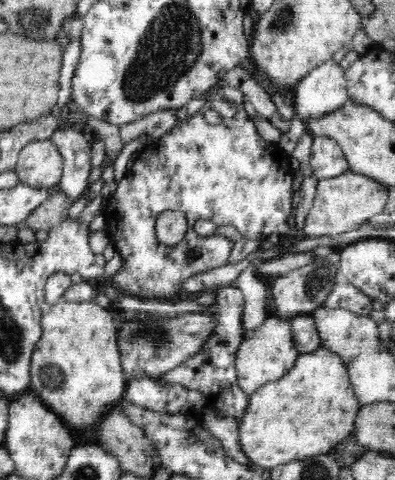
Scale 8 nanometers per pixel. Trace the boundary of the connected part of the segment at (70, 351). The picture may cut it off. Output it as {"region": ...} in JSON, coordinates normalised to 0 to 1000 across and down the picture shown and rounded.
{"region":[[[154,623],[104,658],[109,696],[78,744],[71,815],[89,819],[116,850],[182,892],[233,892],[316,825],[324,792],[314,788],[306,758],[296,667],[296,658],[284,658],[241,625]]]}

